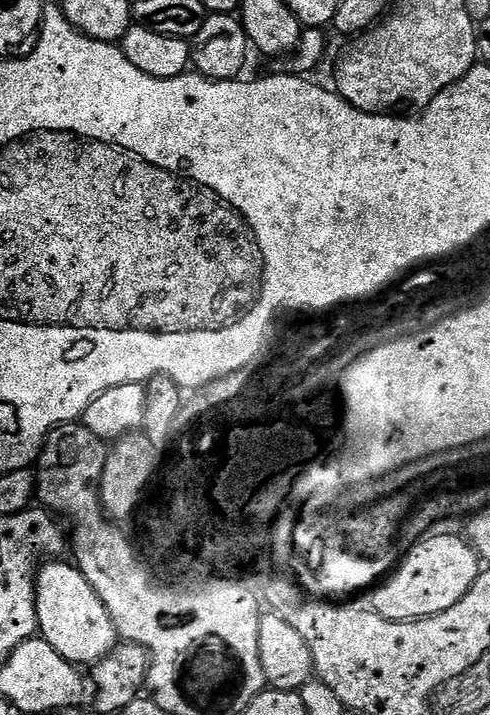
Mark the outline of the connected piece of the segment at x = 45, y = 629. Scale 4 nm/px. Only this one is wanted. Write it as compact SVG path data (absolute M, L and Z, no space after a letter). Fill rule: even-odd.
M48 562L37 571L36 574L36 609L38 610L38 629L39 635L62 658L66 658L72 664L77 666L95 666L103 658L111 654L112 649L118 643L118 637L114 628L114 622L107 612L106 606L103 605L102 598L95 593L94 586L86 582L86 578L71 563L60 564L64 562Z

